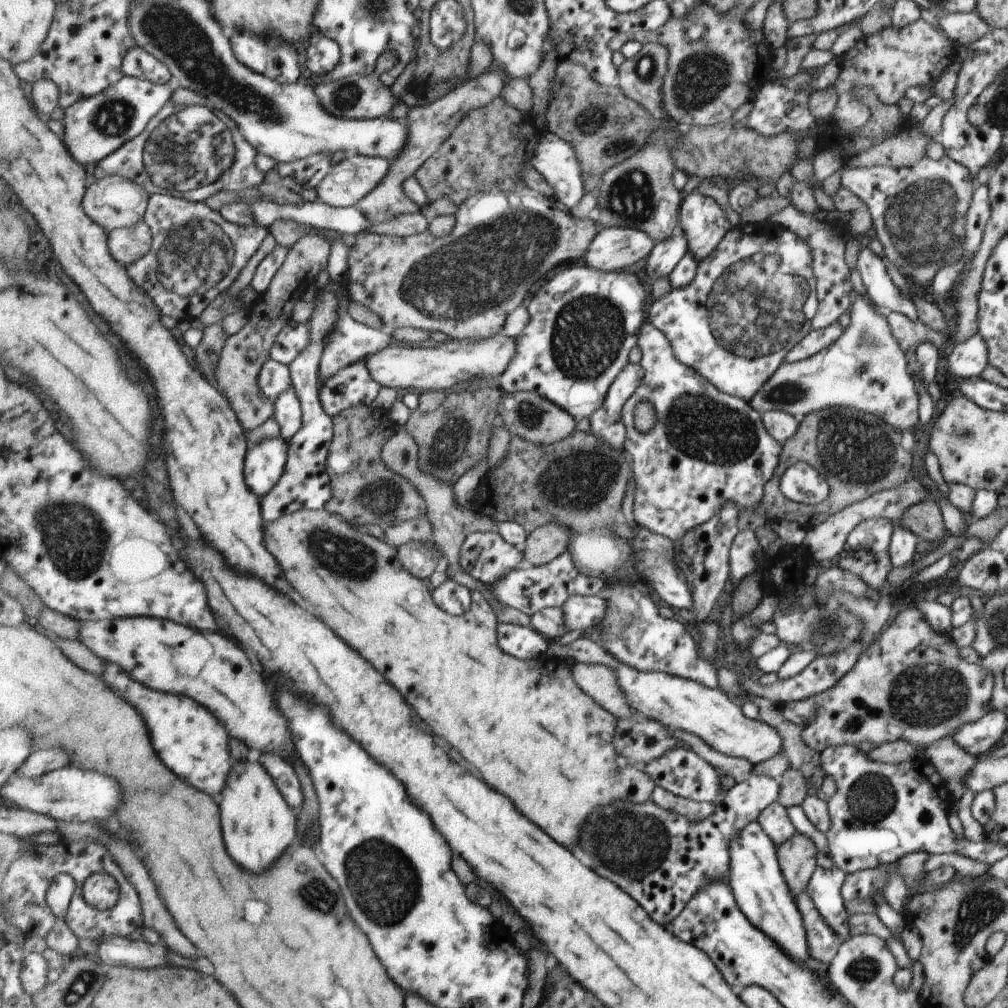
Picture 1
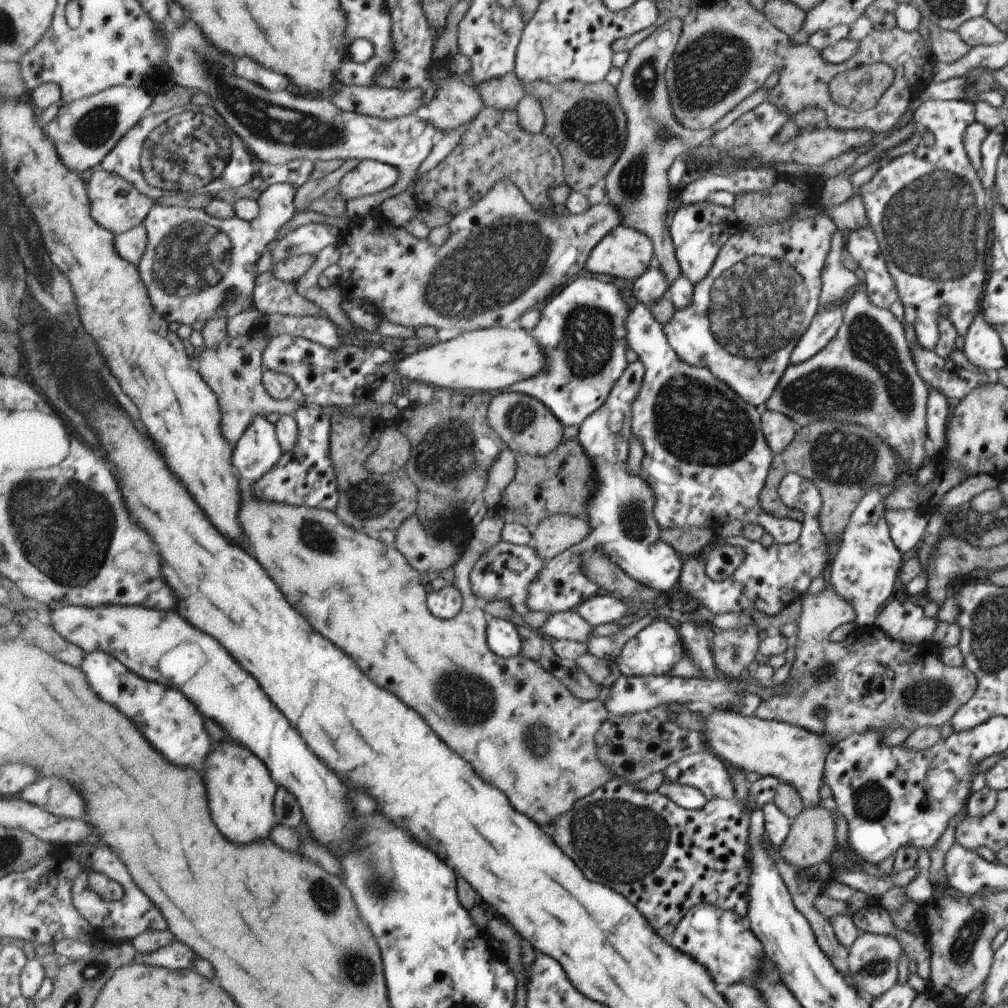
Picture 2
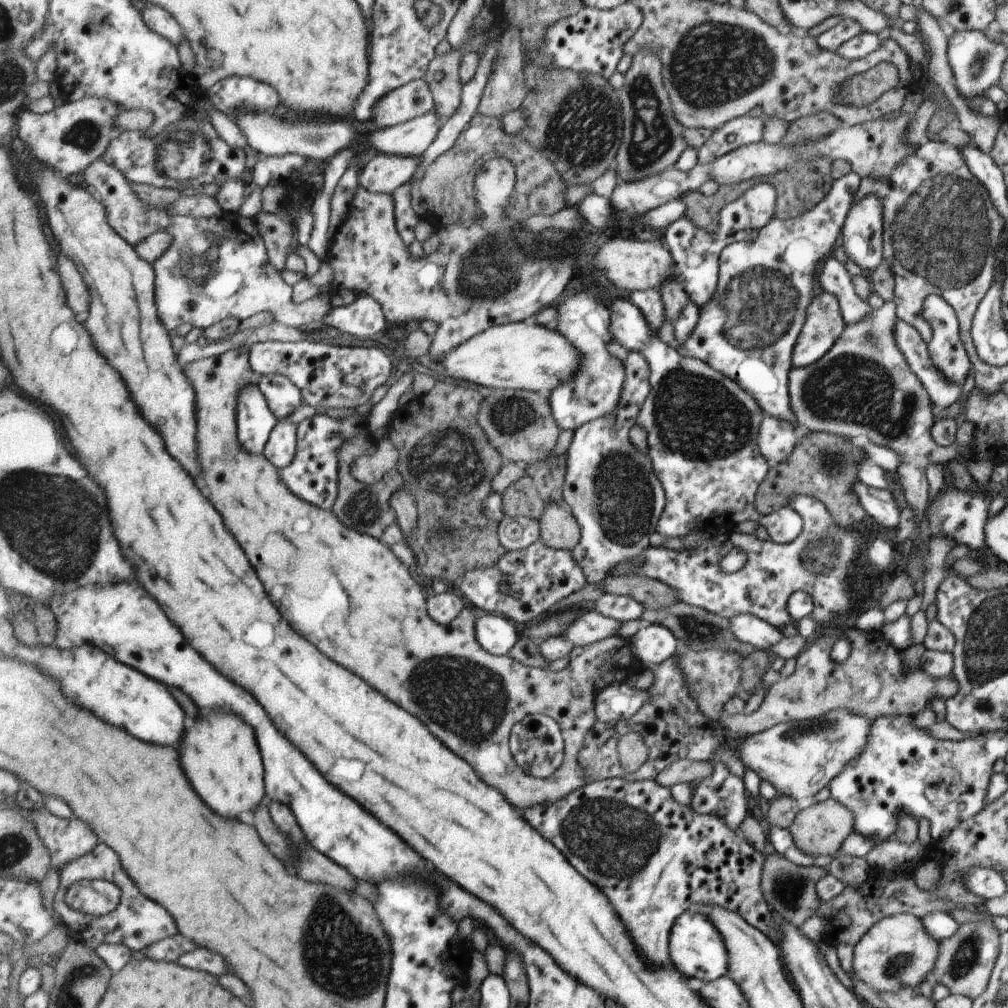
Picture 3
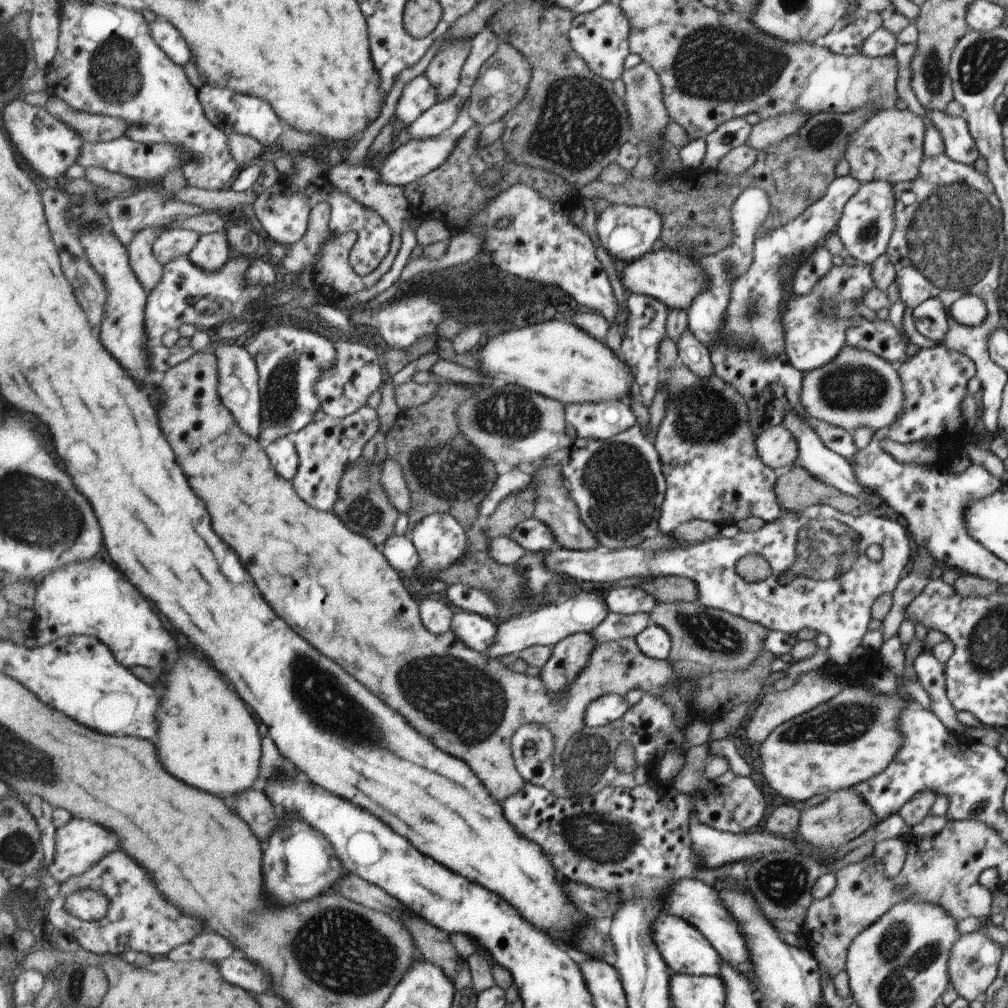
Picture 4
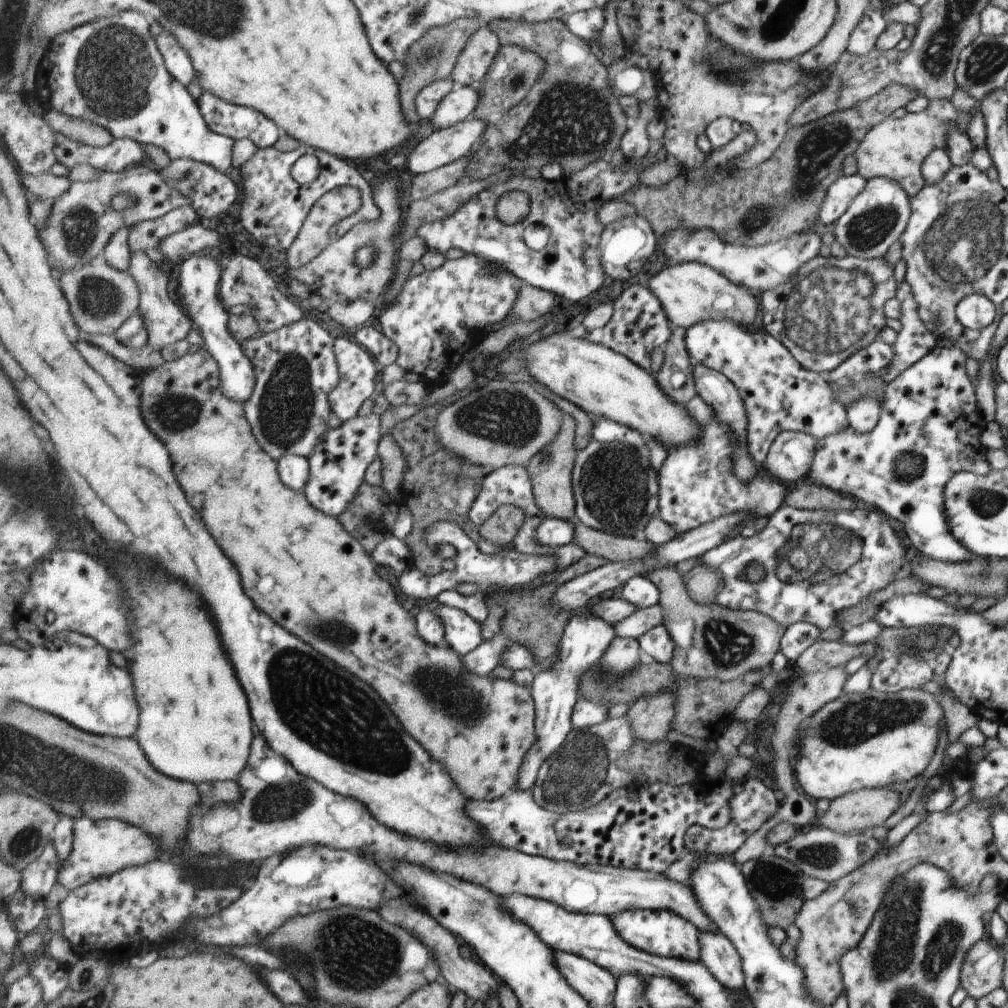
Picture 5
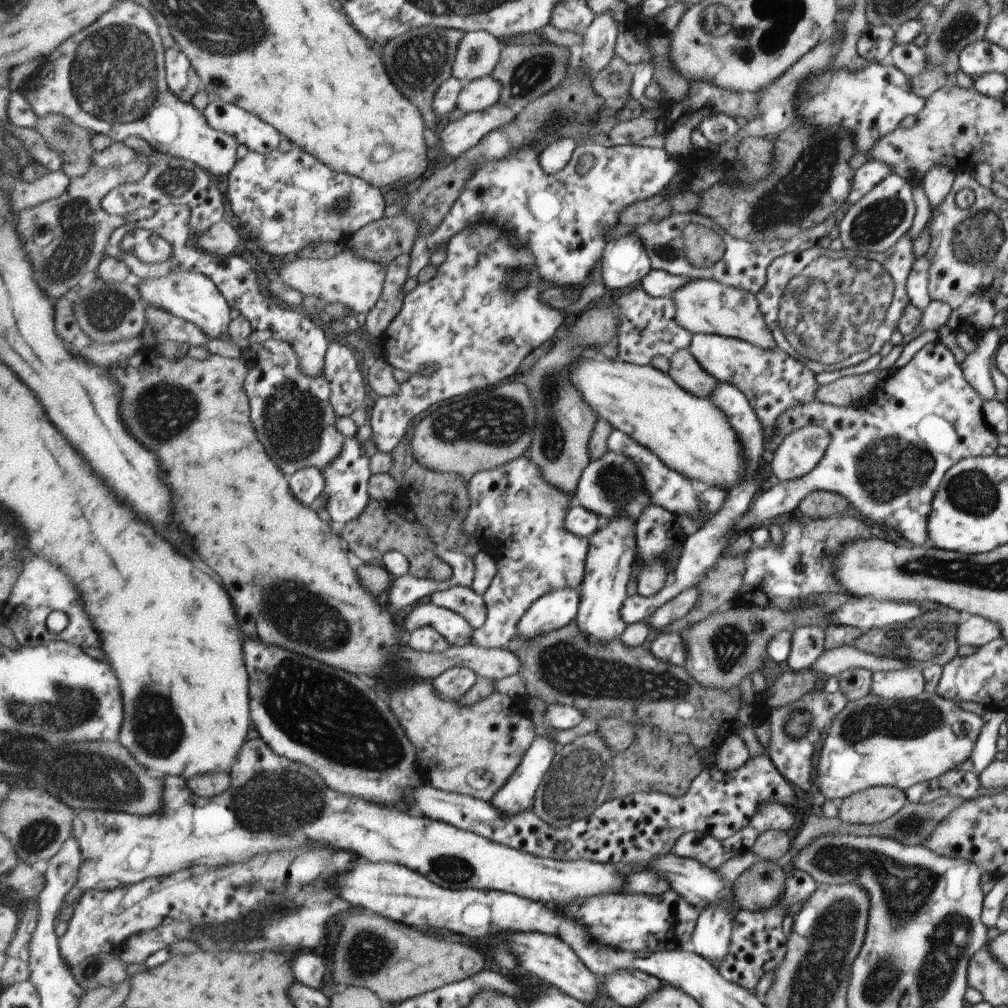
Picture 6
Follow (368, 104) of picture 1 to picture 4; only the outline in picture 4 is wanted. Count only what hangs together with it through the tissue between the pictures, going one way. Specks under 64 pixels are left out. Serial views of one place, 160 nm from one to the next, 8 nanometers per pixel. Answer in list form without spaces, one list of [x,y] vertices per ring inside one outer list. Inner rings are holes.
[[[419,75],[403,88],[402,96],[396,106],[395,118],[404,125],[413,125],[435,104],[438,104],[440,93],[425,75]]]

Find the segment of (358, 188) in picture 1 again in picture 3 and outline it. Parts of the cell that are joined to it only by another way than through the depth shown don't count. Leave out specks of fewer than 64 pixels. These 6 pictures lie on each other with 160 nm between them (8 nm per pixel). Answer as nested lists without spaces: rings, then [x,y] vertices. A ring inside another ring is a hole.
[[[378,153],[361,167],[359,184],[374,193],[393,194],[398,188],[411,182],[420,169],[420,156],[401,156]]]

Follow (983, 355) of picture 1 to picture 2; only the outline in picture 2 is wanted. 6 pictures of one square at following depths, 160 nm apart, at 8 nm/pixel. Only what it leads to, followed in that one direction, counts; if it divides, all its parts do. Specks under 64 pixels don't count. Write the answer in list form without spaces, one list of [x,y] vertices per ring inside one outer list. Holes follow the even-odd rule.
[[[978,312],[972,326],[965,336],[962,348],[963,356],[975,368],[981,370],[999,370],[1005,364],[1004,345],[996,328]]]

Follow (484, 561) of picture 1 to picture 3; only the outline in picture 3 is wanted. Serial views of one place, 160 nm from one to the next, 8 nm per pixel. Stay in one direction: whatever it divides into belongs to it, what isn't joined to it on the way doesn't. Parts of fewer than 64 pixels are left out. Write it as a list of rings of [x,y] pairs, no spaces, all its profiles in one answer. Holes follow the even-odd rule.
[[[539,540],[529,548],[508,551],[494,567],[468,572],[458,588],[473,606],[507,616],[522,627],[545,615],[559,600],[583,590],[587,582],[572,551],[554,549]]]

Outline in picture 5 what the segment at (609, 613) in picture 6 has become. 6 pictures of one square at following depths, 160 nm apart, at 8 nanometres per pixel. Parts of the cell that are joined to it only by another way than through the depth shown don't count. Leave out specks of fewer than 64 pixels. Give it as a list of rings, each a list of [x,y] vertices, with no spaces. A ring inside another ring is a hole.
[[[585,607],[573,613],[559,642],[560,659],[554,663],[553,669],[535,672],[531,691],[536,700],[536,734],[539,740],[524,756],[515,789],[519,791],[532,789],[537,782],[537,772],[541,770],[541,764],[548,760],[553,752],[557,752],[561,744],[567,740],[573,729],[572,714],[577,701],[581,698],[578,694],[578,682],[589,667],[597,665],[602,660],[617,637],[616,626],[596,615],[591,609]]]

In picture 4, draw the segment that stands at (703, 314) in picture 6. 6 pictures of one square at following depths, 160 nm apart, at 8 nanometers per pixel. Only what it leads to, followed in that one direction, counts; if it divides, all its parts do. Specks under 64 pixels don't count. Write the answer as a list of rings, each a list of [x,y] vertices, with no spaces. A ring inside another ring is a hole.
[[[653,248],[639,260],[618,265],[619,280],[632,293],[648,295],[661,302],[665,308],[687,311],[693,300],[706,288],[705,272],[697,264],[693,264],[687,255],[673,249]]]

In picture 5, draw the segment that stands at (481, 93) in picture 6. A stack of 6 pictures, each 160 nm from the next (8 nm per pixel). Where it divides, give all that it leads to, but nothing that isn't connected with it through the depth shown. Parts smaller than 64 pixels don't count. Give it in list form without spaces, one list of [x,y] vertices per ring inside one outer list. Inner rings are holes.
[[[458,85],[441,102],[431,118],[434,130],[446,129],[472,117],[479,106],[481,95],[476,86]]]

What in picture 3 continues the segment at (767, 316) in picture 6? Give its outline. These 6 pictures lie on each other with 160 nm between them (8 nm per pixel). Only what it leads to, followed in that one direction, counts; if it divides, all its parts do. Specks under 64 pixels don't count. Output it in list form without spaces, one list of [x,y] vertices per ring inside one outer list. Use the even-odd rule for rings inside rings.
[[[823,290],[817,293],[792,351],[793,368],[806,367],[821,358],[839,338],[844,325],[835,296]]]

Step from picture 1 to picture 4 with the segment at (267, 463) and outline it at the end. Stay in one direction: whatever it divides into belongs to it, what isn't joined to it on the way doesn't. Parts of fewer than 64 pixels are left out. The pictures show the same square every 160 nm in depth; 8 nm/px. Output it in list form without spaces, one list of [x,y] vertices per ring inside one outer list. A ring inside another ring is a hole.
[[[241,343],[223,344],[216,347],[219,360],[220,398],[224,406],[234,415],[236,422],[252,438],[259,439],[263,431],[263,408],[260,394],[260,370],[256,358]]]

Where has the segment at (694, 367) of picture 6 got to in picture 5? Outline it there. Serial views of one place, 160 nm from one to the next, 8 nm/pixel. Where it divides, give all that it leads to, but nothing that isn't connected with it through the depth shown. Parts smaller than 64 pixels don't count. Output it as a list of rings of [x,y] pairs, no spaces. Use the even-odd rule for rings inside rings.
[[[673,325],[671,328],[655,379],[668,397],[677,404],[686,405],[696,395],[694,366],[685,348],[684,330]]]

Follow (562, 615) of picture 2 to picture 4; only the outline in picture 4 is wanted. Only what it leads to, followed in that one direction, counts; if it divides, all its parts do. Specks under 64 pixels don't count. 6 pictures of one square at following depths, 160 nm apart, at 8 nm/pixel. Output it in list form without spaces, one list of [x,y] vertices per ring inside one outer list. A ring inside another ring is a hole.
[[[611,612],[610,616],[591,634],[598,644],[625,638],[636,639],[650,624],[649,613],[625,615]]]

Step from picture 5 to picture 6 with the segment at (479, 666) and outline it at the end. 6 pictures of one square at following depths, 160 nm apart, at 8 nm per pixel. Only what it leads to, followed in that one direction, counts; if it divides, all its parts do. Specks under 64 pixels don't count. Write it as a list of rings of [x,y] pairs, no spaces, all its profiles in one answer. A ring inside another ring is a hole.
[[[465,667],[446,670],[434,681],[436,695],[444,701],[460,701],[478,682],[479,675]]]

